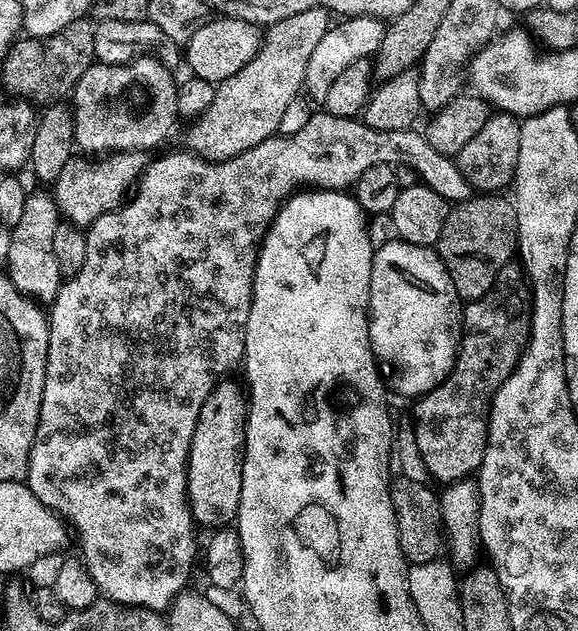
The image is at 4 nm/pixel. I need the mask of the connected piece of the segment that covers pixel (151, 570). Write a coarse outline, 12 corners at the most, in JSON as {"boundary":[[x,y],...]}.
{"boundary":[[315,111],[171,152],[86,229],[49,306],[25,483],[100,597],[197,568],[187,455],[240,367],[259,245],[298,186],[422,131]]}

